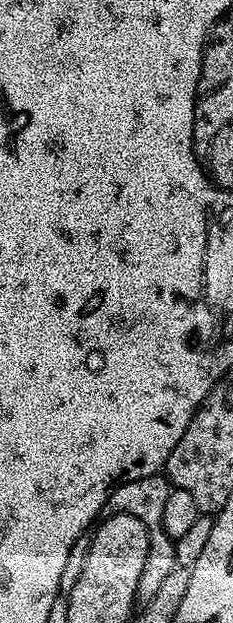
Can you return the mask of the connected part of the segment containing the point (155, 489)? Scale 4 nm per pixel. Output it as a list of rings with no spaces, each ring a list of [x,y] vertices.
[[[159,474],[148,478],[136,478],[127,484],[120,484],[110,493],[108,502],[102,508],[102,516],[115,516],[116,514],[132,514],[144,522],[144,526],[150,531],[150,549],[148,550],[148,562],[144,562],[144,574],[138,587],[138,599],[144,602],[157,594],[160,585],[168,574],[178,567],[176,550],[174,549],[175,537],[166,533],[166,507],[170,504],[170,492],[172,485],[165,475]]]

